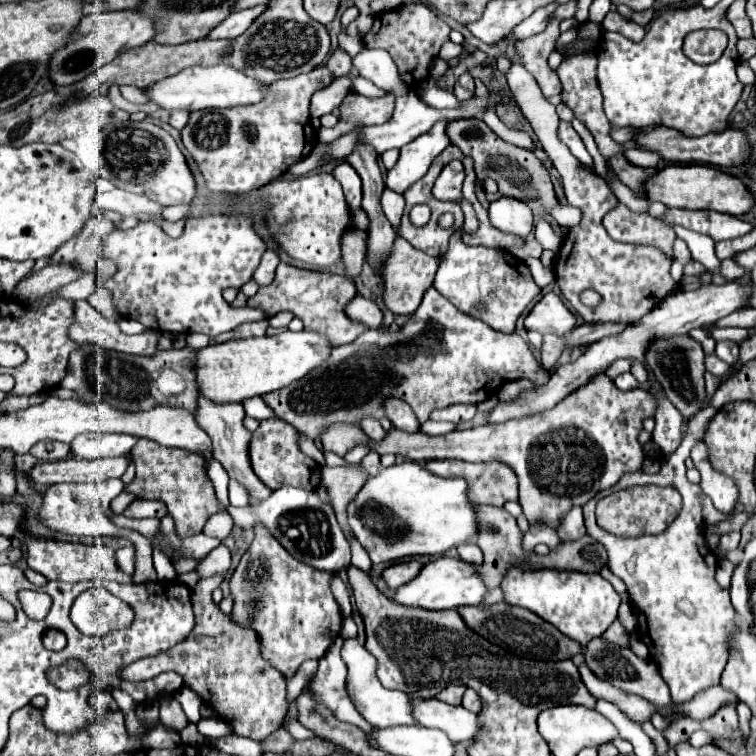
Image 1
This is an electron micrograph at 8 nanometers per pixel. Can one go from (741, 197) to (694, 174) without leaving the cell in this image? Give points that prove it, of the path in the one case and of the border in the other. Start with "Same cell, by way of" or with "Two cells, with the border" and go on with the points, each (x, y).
Same cell, by way of (725, 186)

